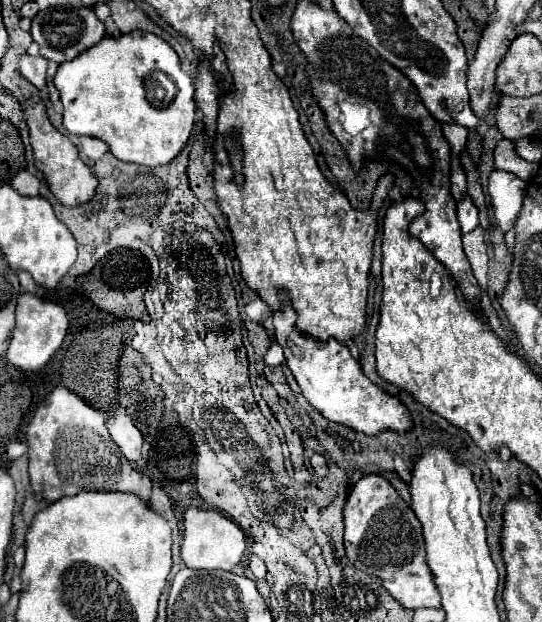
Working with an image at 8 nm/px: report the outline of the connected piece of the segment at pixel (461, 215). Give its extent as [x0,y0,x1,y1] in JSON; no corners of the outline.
[457,196,479,234]

